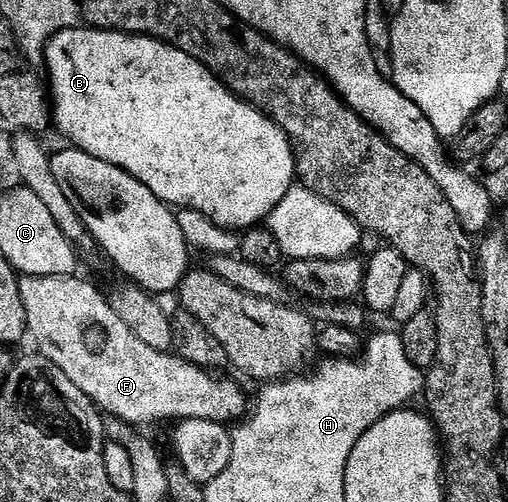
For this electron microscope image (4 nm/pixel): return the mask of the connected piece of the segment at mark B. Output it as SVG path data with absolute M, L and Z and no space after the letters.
M75 27L72 29L65 29L60 31L50 42L46 44L46 59L44 62L44 69L50 72L50 81L48 77L48 93L52 98L52 121L58 129L67 137L69 144L75 149L83 149L88 155L92 155L96 159L104 159L104 163L112 163L116 167L120 167L128 175L135 177L141 185L146 185L148 191L152 191L152 195L156 195L162 201L165 201L167 205L171 207L177 207L178 209L195 209L200 211L208 219L212 219L212 223L216 223L221 229L228 229L231 231L245 231L255 228L259 223L265 222L269 218L271 211L273 211L280 203L280 199L284 199L284 195L295 184L296 174L294 172L294 148L290 146L290 140L284 135L284 131L278 129L278 124L274 122L271 117L267 117L266 114L261 113L254 105L249 105L248 102L243 101L242 98L236 96L236 94L214 76L210 70L204 68L198 60L194 57L188 56L184 51L180 51L174 45L167 45L165 41L155 41L152 37L139 37L133 33L113 33L107 29L91 29L89 27Z

